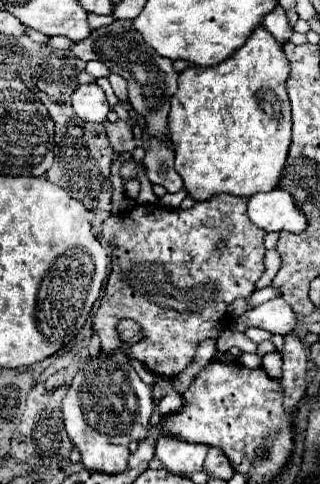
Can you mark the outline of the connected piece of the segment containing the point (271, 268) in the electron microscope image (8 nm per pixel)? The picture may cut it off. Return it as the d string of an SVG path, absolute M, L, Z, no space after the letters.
M267 251L267 253L265 253L265 271L263 271L261 279L255 283L255 287L257 287L257 289L263 289L263 287L271 285L273 277L275 277L277 271L279 271L279 265L281 265L279 253L277 253L277 251Z

